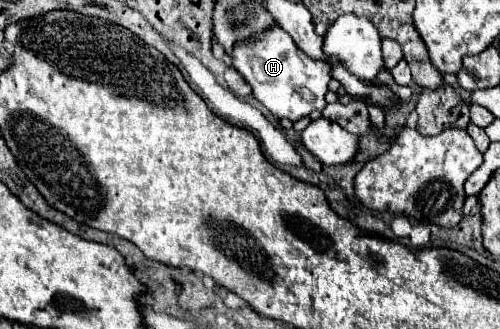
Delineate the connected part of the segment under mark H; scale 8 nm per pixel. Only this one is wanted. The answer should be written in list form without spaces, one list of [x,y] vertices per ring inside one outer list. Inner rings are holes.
[[[266,28],[266,32],[256,34],[254,38],[246,38],[242,42],[234,44],[234,50],[230,54],[232,68],[242,74],[242,78],[250,84],[252,96],[264,104],[274,116],[278,118],[288,118],[292,122],[308,116],[314,110],[322,110],[326,106],[326,92],[328,92],[328,82],[330,78],[330,64],[324,60],[314,60],[298,46],[294,46],[294,40],[290,34],[286,34],[282,28]],[[300,88],[308,88],[316,100],[312,104],[304,102],[300,96]]]

